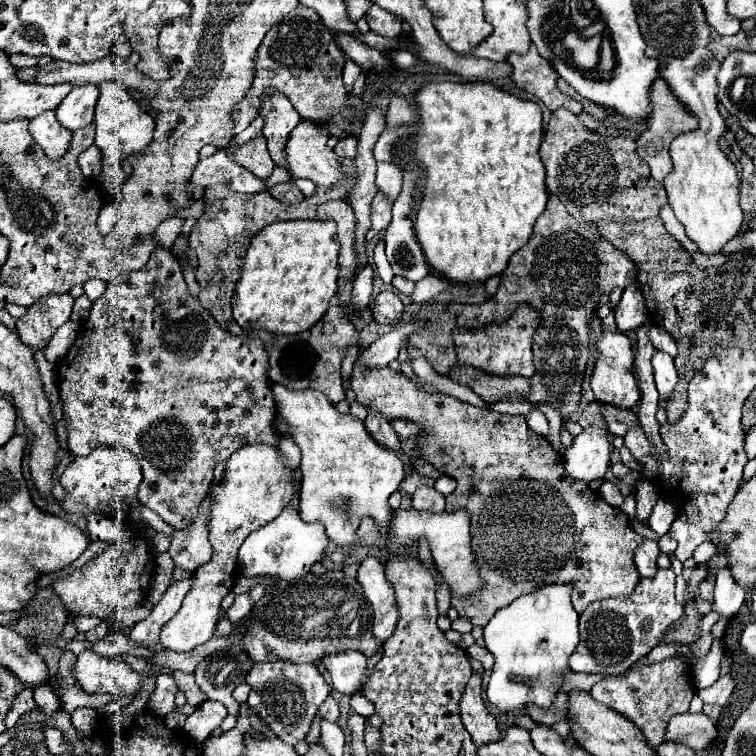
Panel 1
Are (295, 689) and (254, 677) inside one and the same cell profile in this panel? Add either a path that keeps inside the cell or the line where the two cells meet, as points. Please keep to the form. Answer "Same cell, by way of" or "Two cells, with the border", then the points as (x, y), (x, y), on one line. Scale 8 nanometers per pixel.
Same cell, by way of (281, 682)

